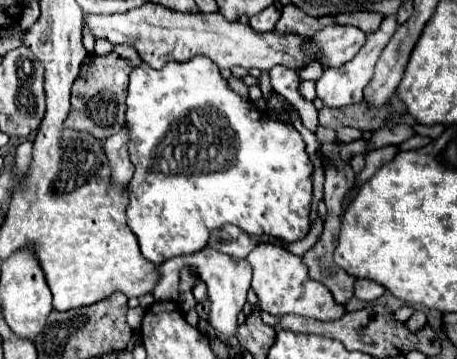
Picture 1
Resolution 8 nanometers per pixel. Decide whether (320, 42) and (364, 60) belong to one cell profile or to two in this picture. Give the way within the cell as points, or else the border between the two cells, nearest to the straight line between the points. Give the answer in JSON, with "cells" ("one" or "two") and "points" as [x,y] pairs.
{"cells":"two","points":[[324,68],[339,68],[351,61],[366,43],[366,34]]}

